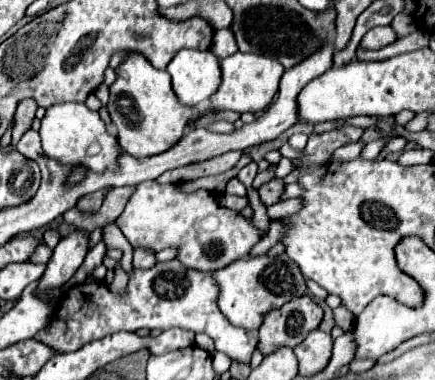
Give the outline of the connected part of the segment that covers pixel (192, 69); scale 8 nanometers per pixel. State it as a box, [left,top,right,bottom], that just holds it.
[167,49,221,105]

